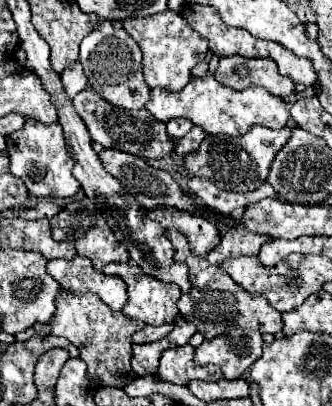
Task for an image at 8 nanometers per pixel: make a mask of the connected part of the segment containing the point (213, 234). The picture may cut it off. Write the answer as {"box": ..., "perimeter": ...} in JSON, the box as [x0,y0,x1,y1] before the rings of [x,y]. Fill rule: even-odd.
{"box":[146,208,220,258],"perimeter":[[[174,208],[146,210],[146,216],[150,216],[150,220],[158,220],[158,224],[162,224],[162,228],[166,228],[166,230],[174,228],[174,230],[182,232],[188,238],[188,244],[190,244],[190,250],[194,252],[194,256],[206,258],[208,252],[220,244],[218,226],[214,222],[206,220],[204,216],[178,212]]]}

